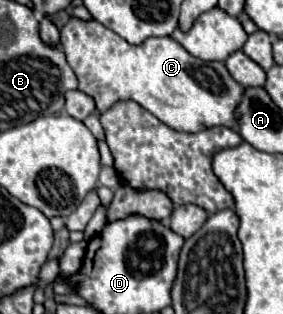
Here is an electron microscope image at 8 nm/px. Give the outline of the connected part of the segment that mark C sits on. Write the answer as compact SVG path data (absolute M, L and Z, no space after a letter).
M70 16L60 30L60 44L68 64L78 76L78 90L96 100L98 112L106 112L118 100L132 98L166 126L180 132L200 132L212 126L236 126L234 108L240 102L242 86L230 76L224 62L194 58L172 36L152 36L134 46L96 20Z

